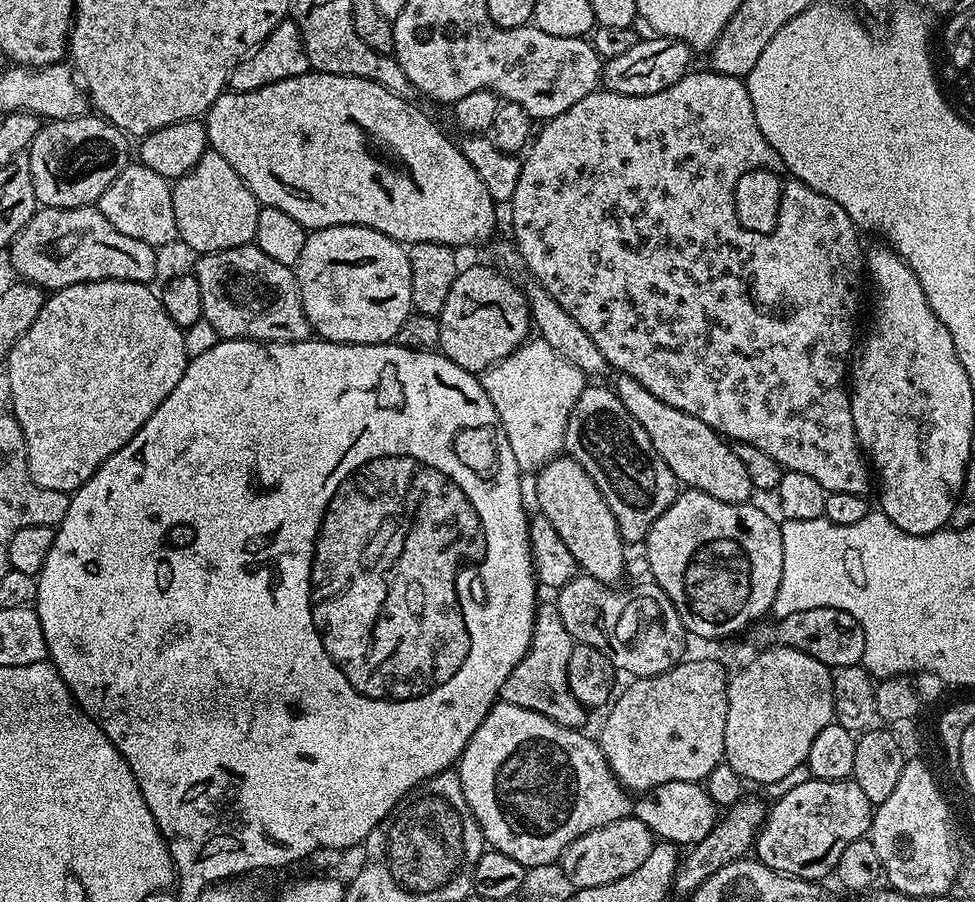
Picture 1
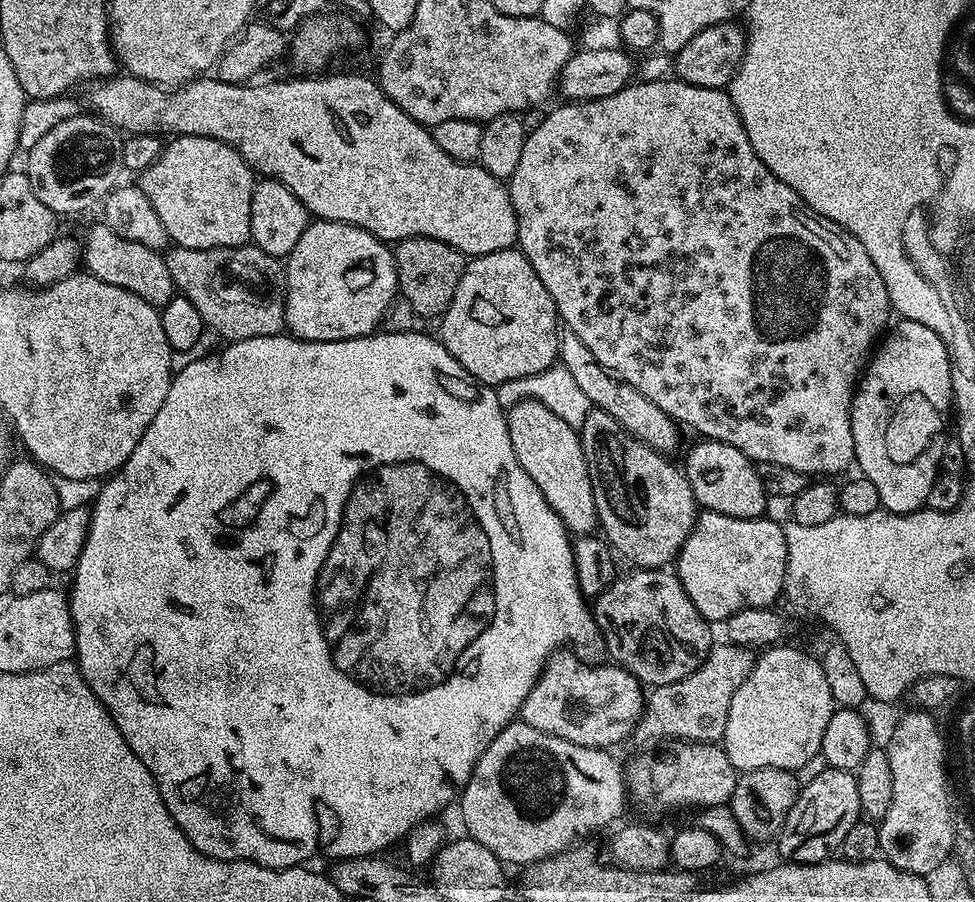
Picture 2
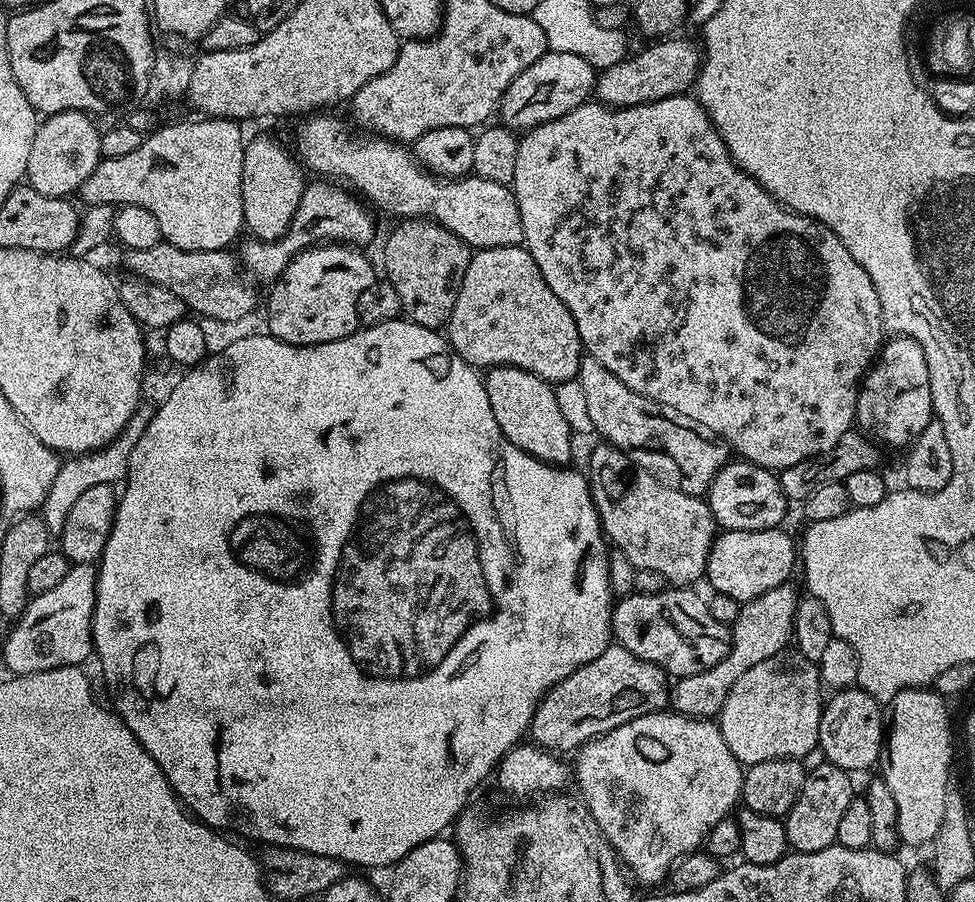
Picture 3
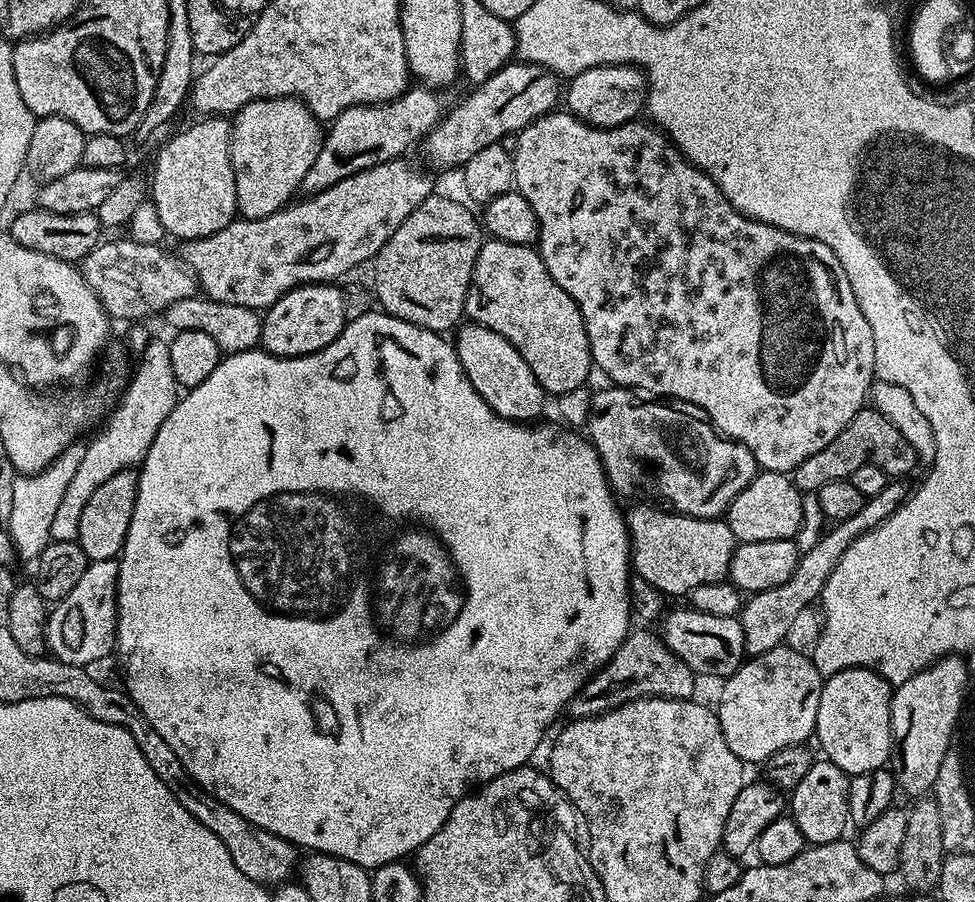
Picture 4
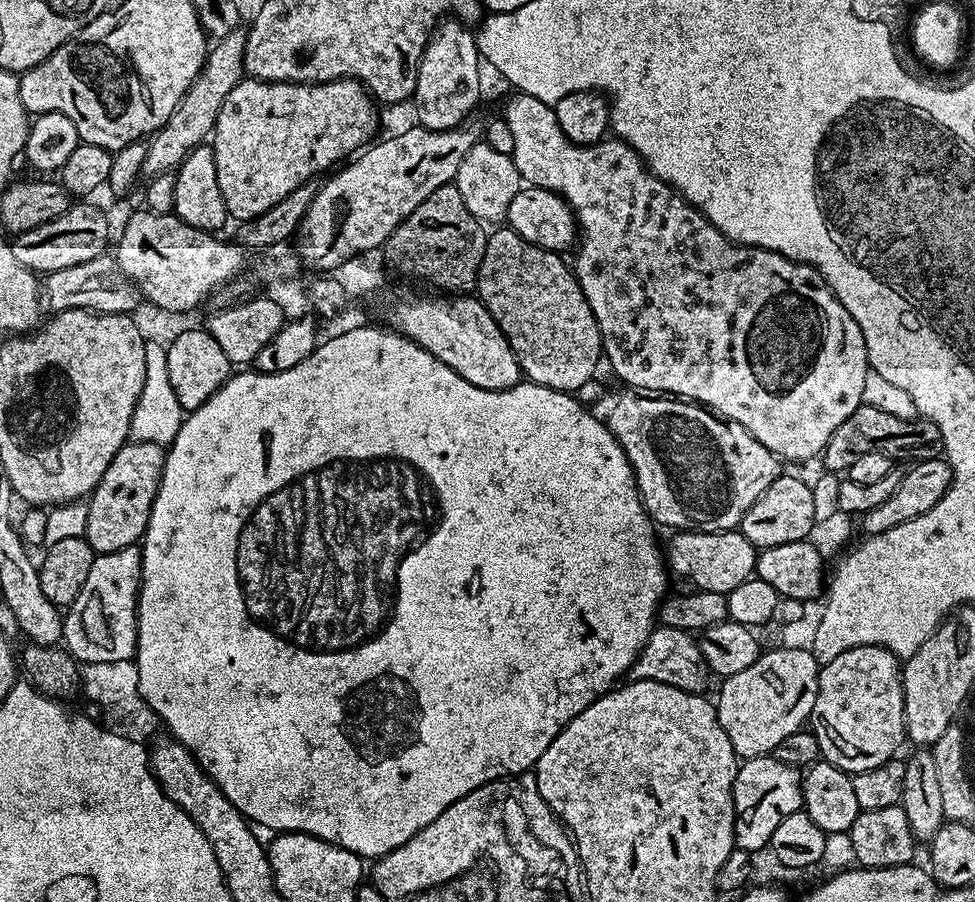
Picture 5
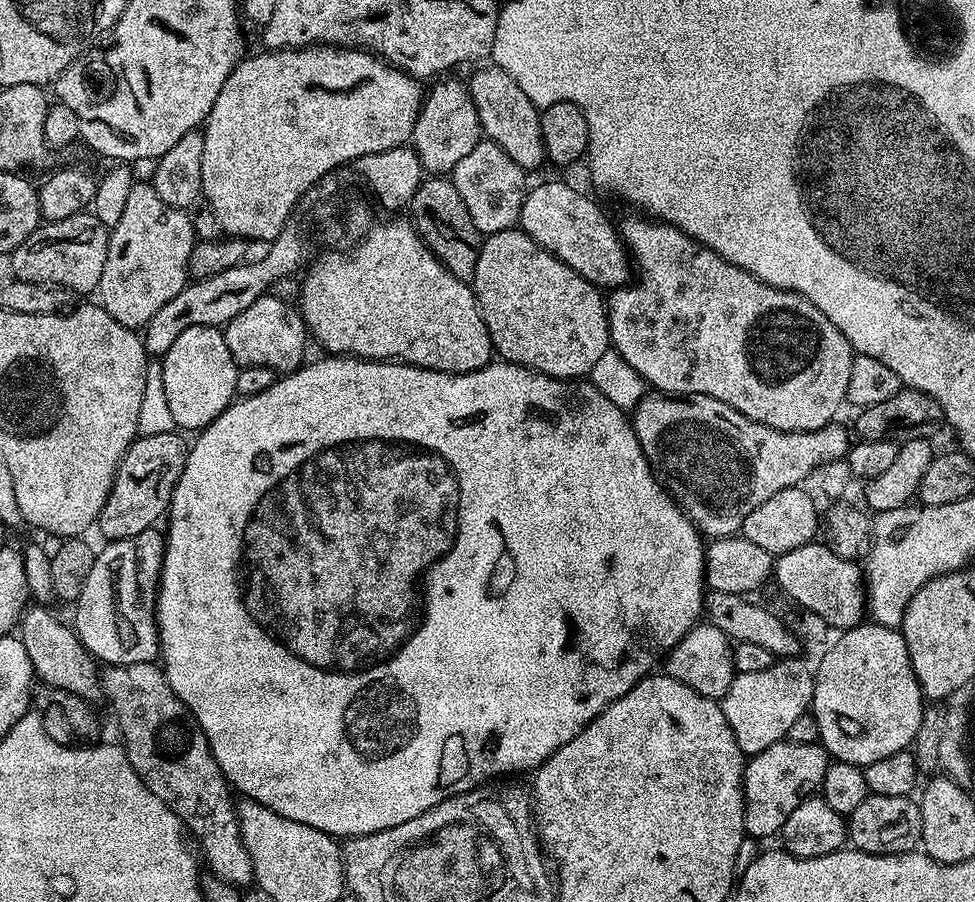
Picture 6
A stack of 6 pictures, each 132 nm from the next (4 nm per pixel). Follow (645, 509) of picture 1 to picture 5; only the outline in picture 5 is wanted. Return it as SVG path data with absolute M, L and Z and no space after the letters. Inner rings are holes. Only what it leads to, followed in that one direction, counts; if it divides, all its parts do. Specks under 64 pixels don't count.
M739 530L731 532L681 532L666 544L666 564L673 573L685 576L693 589L727 594L734 586L753 579L758 549Z

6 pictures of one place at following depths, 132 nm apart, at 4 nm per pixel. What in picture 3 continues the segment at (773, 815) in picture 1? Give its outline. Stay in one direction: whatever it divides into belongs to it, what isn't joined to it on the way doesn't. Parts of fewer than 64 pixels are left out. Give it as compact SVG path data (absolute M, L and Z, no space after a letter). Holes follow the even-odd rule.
M820 762L813 772L811 769L805 775L800 797L794 802L794 806L784 820L788 843L795 851L813 852L836 843L842 814L854 798L852 780L853 777L849 773L827 762Z

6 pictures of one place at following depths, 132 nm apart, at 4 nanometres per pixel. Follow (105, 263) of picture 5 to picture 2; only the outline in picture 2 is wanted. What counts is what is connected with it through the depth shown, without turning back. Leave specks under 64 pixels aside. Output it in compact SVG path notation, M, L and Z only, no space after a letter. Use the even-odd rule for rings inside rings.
M251 242L238 246L237 248L211 248L210 250L194 250L193 248L178 248L172 246L163 253L163 257L166 262L166 271L170 274L170 278L174 283L176 283L177 293L186 297L190 302L194 302L195 308L198 309L198 314L202 314L205 325L207 325L211 331L215 332L221 341L235 342L237 340L249 340L250 338L262 338L263 336L278 336L285 331L286 278L284 277L284 273L286 268L277 257L258 250L256 245Z

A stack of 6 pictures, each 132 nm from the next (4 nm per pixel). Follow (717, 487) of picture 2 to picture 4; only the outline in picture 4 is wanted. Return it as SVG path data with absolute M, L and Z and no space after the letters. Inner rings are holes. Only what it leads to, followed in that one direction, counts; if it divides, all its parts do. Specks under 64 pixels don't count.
M760 470L746 486L746 490L739 492L734 502L730 502L726 519L741 544L790 540L795 537L802 522L802 504L802 493L794 486L791 475Z

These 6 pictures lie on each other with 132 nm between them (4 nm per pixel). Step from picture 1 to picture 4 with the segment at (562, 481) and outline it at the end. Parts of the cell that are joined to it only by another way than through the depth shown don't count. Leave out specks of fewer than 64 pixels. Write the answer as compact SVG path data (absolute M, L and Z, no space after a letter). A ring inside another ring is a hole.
M464 322L455 329L454 347L456 357L460 360L466 378L482 394L482 398L494 409L496 413L507 420L517 422L536 422L541 419L544 412L544 388L534 378L534 370L526 366L526 358L502 338L502 334L494 334L485 324Z

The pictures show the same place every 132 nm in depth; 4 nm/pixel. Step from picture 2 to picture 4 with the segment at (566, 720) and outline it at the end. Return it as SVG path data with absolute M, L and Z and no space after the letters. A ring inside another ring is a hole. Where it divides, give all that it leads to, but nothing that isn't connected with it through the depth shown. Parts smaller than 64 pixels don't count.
M629 631L628 636L611 656L610 662L585 682L580 693L572 700L570 712L577 720L587 716L600 716L612 708L631 700L645 700L648 696L665 696L671 700L690 700L697 695L695 672L664 644L659 635L652 632Z

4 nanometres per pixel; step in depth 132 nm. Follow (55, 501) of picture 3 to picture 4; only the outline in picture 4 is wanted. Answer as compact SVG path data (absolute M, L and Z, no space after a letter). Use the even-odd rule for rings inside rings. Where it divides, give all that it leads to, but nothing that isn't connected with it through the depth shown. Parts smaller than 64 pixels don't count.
M152 338L139 354L137 362L130 379L123 385L125 388L120 401L117 404L115 401L114 407L107 413L102 427L95 433L97 436L87 441L82 462L55 511L52 540L75 540L78 518L82 518L82 506L90 502L90 494L94 494L94 490L98 490L98 486L102 486L102 482L107 482L112 475L143 464L158 430L162 430L162 422L166 422L166 418L170 418L170 410L174 410L178 385L174 378L174 366L170 362L168 340Z

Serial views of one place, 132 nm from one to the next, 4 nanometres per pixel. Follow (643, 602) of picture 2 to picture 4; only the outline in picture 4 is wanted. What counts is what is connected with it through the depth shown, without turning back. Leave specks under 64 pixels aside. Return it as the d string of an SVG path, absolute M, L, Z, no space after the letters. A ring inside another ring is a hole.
M683 606L676 608L663 617L664 632L662 639L671 652L678 654L686 666L697 677L720 676L727 678L736 673L746 659L742 626L736 616L718 618L714 614L702 614L696 608Z

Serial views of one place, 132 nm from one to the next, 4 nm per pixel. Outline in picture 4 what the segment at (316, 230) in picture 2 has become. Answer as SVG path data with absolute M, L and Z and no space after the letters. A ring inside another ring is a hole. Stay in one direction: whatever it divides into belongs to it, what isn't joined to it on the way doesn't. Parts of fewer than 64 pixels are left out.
M335 283L299 284L294 290L282 294L263 313L260 322L259 347L271 356L305 356L314 354L344 329L344 292L336 289Z

